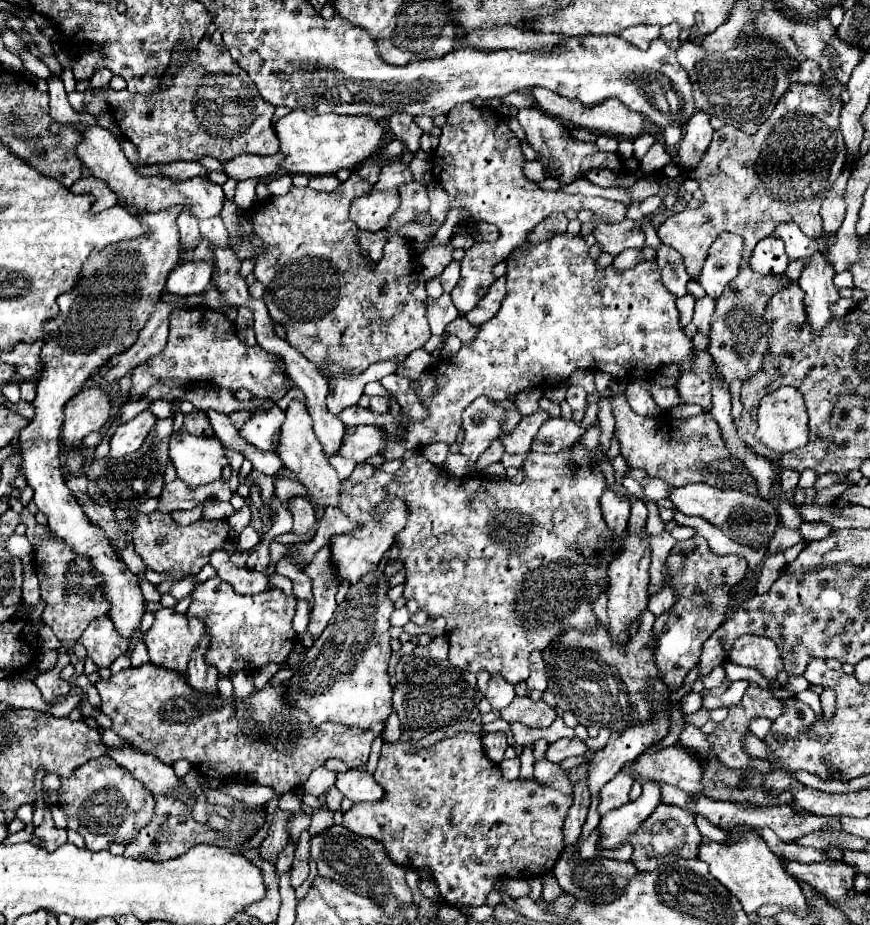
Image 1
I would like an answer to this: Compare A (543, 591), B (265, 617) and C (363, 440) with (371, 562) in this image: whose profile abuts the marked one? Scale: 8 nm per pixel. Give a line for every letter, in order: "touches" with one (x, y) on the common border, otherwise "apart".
A: touches (386, 503)
B: apart
C: apart

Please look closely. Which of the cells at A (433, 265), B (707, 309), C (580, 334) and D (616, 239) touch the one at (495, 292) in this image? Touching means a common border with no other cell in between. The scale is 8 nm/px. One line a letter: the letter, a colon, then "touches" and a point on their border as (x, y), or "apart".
A: apart
B: apart
C: touches (500, 304)
D: apart

